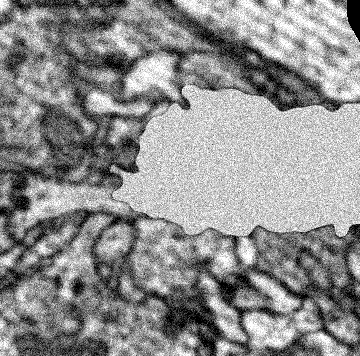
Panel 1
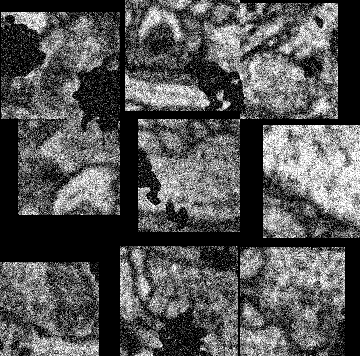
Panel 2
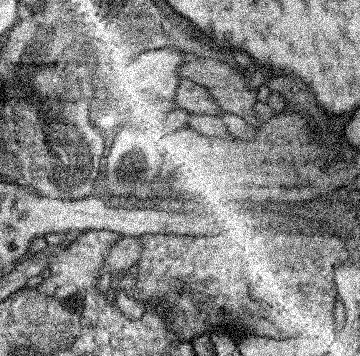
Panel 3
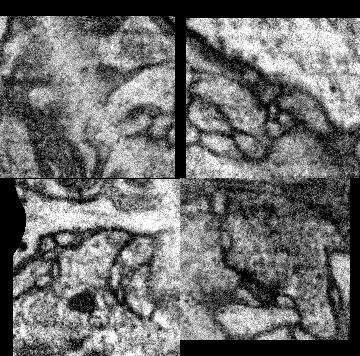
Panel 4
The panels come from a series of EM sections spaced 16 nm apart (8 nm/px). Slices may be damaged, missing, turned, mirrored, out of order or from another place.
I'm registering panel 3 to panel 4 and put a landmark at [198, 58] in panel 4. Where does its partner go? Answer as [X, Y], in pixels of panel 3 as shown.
[189, 40]

